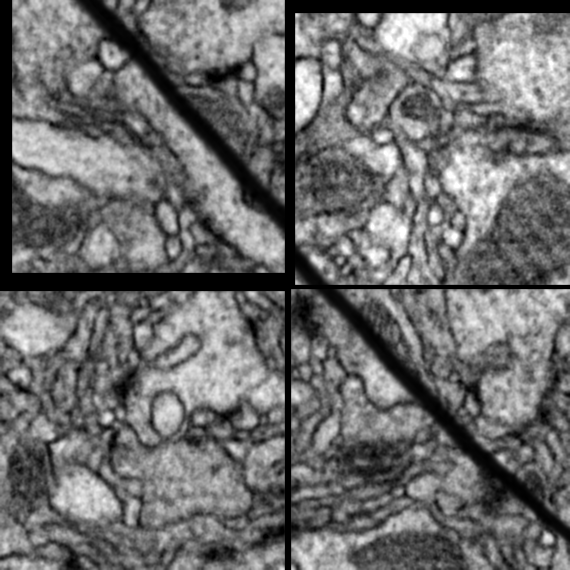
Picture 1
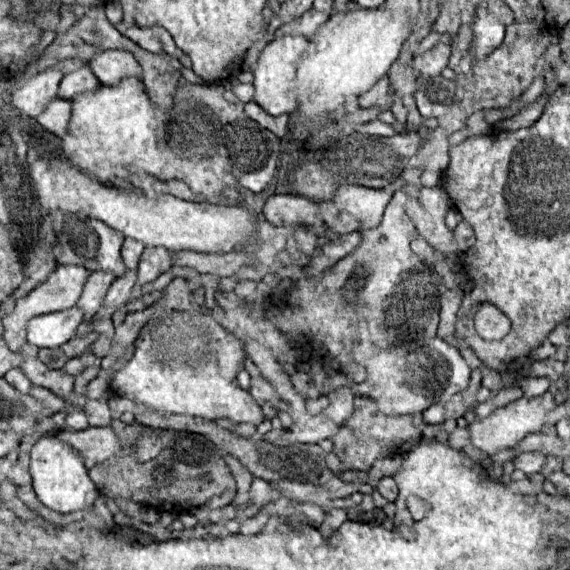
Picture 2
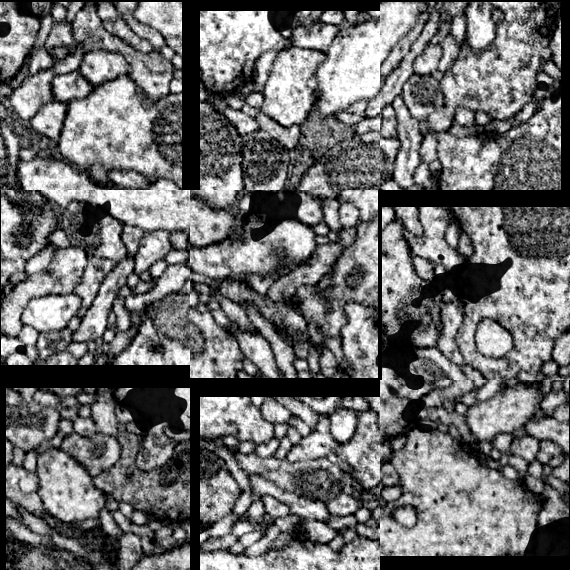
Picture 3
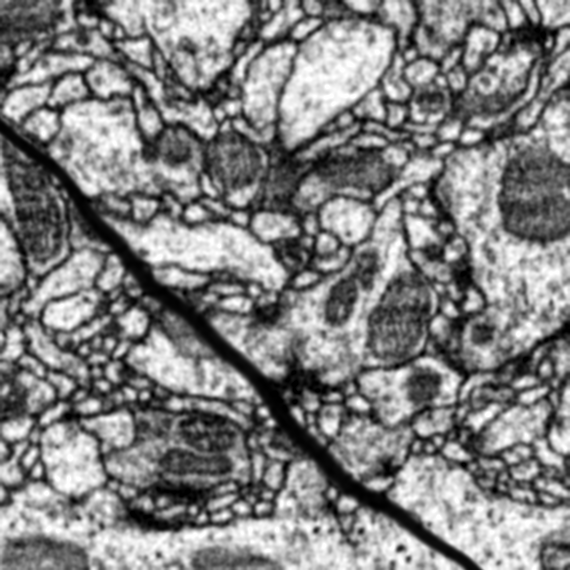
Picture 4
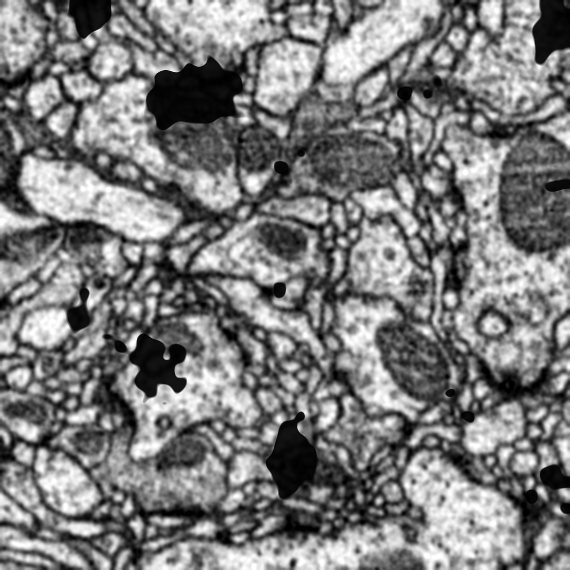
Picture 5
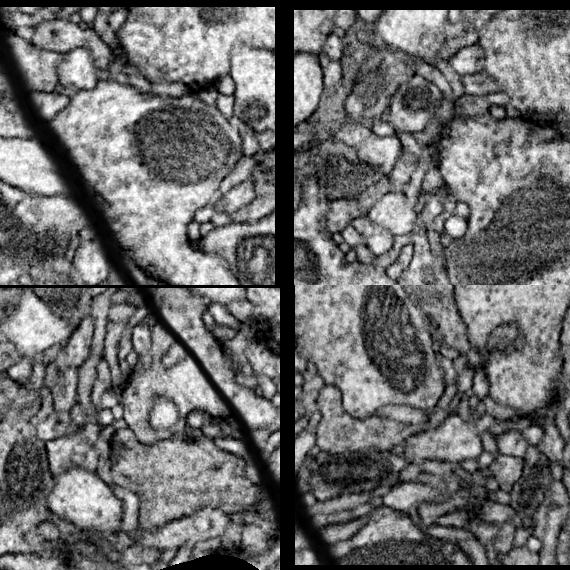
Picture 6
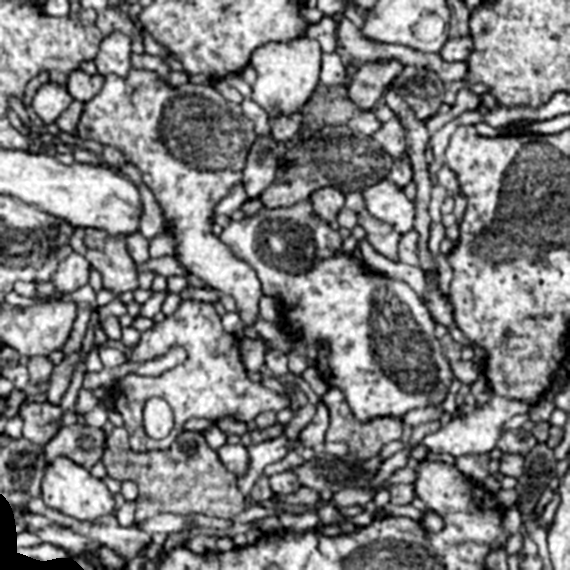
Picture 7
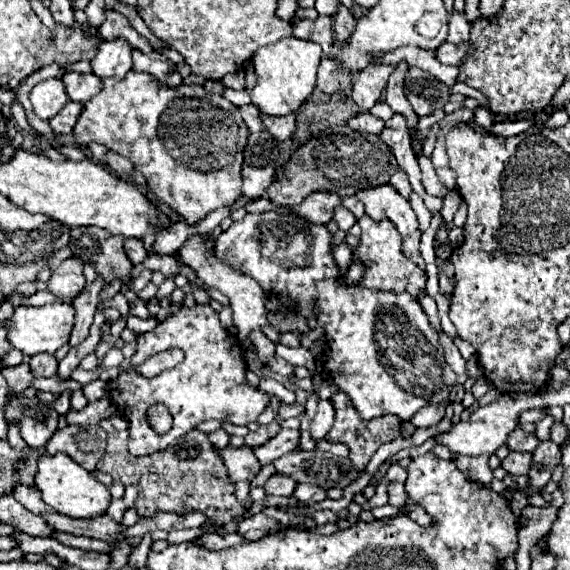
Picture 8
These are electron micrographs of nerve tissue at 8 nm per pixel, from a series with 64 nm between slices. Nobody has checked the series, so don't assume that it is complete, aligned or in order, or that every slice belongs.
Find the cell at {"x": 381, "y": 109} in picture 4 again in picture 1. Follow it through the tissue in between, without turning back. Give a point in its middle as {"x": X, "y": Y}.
{"x": 371, "y": 103}

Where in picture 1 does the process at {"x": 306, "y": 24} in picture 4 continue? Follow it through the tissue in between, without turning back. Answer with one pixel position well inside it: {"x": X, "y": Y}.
{"x": 332, "y": 52}

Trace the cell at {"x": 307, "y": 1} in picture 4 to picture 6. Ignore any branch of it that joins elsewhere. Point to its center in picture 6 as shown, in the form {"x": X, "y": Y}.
{"x": 345, "y": 17}

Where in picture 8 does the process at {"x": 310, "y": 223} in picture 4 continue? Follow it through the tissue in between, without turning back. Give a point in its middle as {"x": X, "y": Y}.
{"x": 345, "y": 220}

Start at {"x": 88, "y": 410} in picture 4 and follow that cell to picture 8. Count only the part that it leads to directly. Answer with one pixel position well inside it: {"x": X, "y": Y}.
{"x": 91, "y": 415}

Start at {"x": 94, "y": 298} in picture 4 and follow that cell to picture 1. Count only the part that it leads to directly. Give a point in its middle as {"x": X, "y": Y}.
{"x": 34, "y": 330}

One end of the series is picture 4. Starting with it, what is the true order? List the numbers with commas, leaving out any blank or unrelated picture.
4, 2, 3, 5, 8, 7, 1, 6

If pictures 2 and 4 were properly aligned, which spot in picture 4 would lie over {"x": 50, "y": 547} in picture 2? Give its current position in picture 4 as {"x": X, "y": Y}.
{"x": 60, "y": 536}

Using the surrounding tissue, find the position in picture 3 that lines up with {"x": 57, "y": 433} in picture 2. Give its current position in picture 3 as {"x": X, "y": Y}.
{"x": 63, "y": 441}

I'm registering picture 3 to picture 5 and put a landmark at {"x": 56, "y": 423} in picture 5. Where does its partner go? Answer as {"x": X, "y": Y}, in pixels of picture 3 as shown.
{"x": 62, "y": 431}

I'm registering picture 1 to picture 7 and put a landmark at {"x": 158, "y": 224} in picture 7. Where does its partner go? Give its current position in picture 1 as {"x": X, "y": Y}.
{"x": 188, "y": 194}

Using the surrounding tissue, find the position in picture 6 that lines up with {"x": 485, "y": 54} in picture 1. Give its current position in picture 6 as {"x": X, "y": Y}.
{"x": 486, "y": 47}

